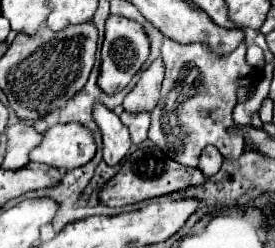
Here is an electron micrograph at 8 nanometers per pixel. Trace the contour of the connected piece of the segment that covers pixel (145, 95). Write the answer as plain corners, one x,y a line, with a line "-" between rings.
159,58
157,62
147,66
145,72
141,72
139,82
123,100
123,108
127,112
133,112
133,114
153,112
153,108
157,106
159,96
161,96
159,94
161,92
161,80
163,80
163,62

